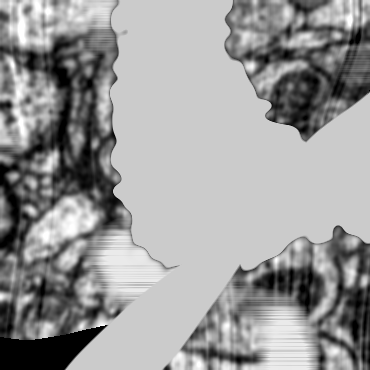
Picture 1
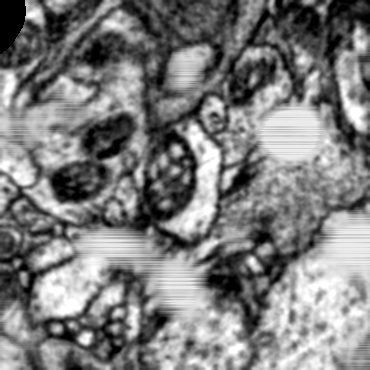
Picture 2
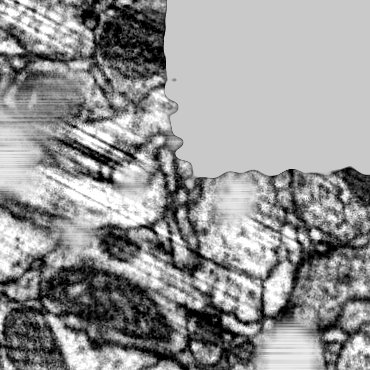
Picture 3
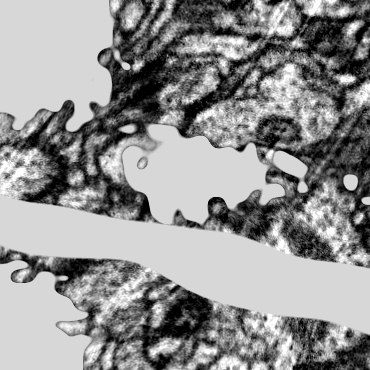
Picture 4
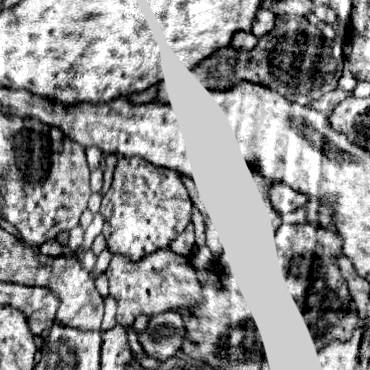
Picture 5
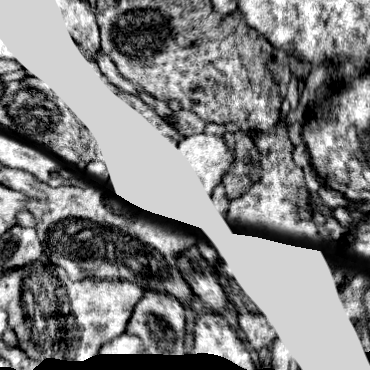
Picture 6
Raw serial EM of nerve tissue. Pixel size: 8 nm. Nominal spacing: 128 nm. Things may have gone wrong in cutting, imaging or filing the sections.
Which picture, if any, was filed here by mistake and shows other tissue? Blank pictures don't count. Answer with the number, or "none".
none

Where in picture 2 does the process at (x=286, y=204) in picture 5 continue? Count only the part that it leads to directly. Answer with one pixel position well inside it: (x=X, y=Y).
(x=211, y=114)

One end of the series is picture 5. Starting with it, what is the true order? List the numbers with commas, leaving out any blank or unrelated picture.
5, 3, 6, 1, 2, 4

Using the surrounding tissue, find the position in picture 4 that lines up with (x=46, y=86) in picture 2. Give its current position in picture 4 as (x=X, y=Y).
(x=287, y=348)

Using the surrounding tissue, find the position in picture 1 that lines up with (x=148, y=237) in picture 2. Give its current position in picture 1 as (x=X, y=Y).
(x=107, y=177)

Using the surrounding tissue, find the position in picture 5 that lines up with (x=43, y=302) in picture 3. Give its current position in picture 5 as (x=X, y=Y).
(x=362, y=328)

